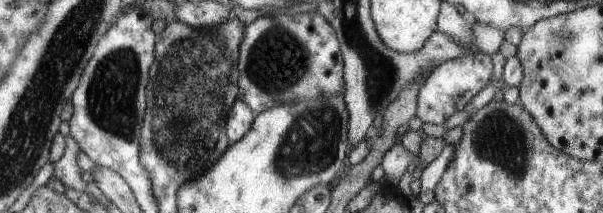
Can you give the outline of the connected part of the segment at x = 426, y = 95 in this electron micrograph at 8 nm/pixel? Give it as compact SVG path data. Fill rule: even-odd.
M468 53L444 61L426 76L417 90L415 116L422 123L441 125L446 118L462 106L490 82L492 62L486 53Z

